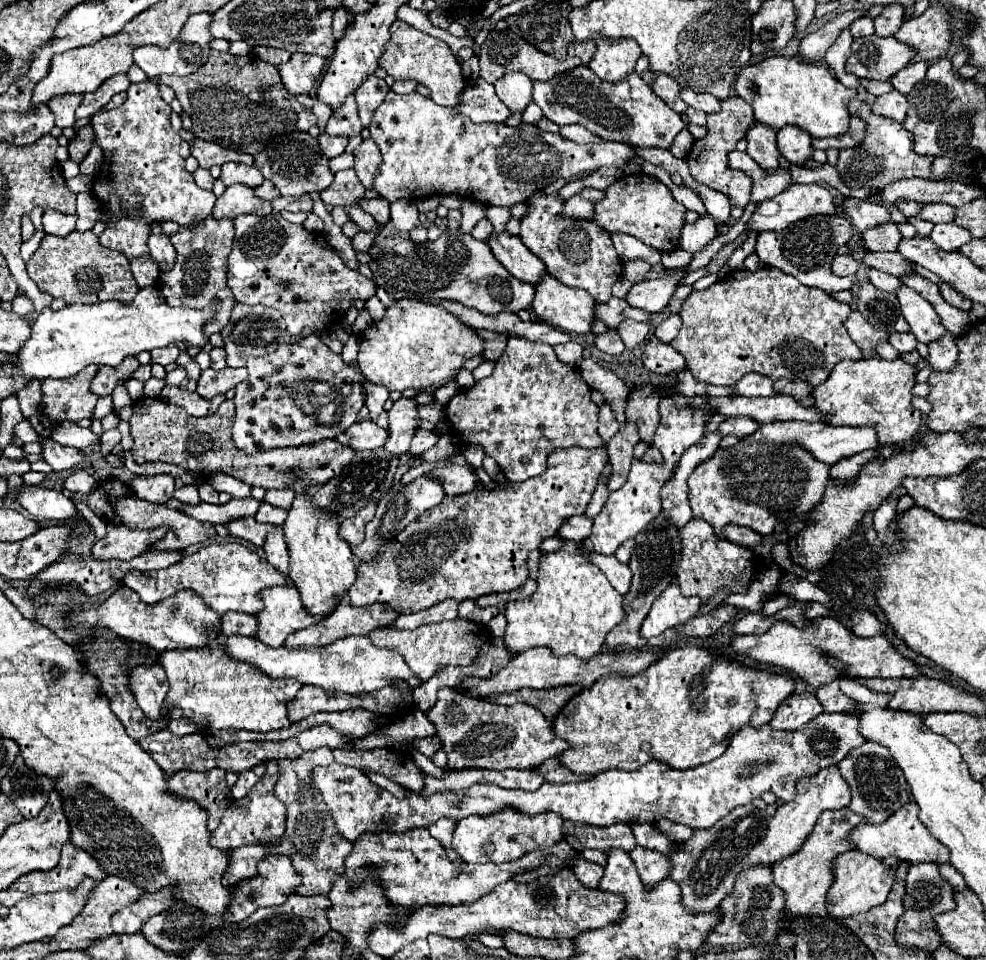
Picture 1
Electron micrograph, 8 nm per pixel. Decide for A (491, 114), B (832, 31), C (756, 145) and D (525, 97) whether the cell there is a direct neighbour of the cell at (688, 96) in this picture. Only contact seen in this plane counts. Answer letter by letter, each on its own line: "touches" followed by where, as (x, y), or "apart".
A: apart
B: apart
C: apart
D: apart

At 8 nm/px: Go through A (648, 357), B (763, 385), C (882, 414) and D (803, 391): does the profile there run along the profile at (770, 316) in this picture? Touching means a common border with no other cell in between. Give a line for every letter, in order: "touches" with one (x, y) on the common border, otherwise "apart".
A: touches (679, 353)
B: touches (753, 372)
C: touches (835, 366)
D: touches (794, 380)

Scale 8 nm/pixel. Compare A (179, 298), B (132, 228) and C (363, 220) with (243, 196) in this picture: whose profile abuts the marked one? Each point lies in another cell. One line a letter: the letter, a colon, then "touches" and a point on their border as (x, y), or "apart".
A: touches (221, 218)
B: touches (213, 207)
C: apart

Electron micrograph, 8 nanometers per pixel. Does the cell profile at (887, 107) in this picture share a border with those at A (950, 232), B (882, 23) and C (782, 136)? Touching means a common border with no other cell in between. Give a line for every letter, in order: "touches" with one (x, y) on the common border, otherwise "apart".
A: apart
B: apart
C: apart

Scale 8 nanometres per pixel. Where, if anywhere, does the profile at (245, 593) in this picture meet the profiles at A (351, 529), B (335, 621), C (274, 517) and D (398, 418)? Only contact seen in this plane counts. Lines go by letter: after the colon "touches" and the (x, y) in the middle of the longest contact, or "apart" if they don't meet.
A: apart
B: apart
C: apart
D: apart

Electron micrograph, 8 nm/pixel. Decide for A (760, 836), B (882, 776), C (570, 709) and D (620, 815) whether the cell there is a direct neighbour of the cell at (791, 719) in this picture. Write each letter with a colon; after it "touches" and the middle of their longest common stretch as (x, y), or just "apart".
A: apart
B: apart
C: touches (778, 705)
D: touches (796, 729)

